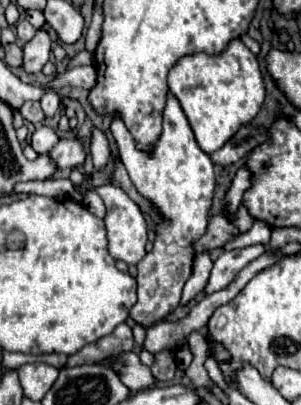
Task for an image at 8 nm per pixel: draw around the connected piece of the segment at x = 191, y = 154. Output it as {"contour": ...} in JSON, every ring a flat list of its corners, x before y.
{"contour":[[171,94,163,110,163,134,151,156,135,148,135,140,119,116,113,118,111,132,119,144,119,156,131,176,131,182,137,192,153,204,153,210,159,216,159,222,155,224,153,250,137,264,137,302,129,310,129,316,137,324,149,328,173,314,181,302,183,286,193,274,193,244,207,232,209,208,215,194,215,172,211,158,197,146,189,120]]}

